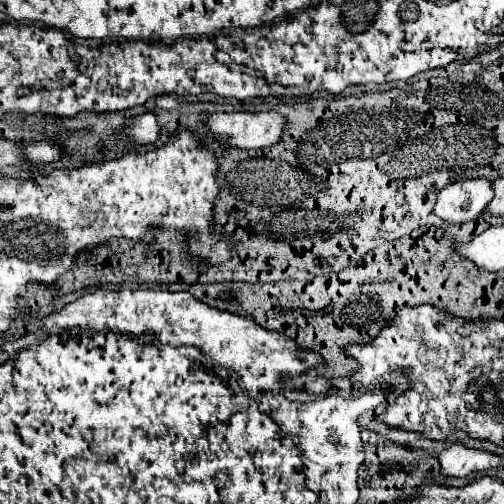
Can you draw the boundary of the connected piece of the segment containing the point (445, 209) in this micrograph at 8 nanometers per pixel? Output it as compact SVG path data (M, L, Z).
M460 180L440 190L434 214L448 224L466 224L482 214L492 196L494 192L488 180Z

